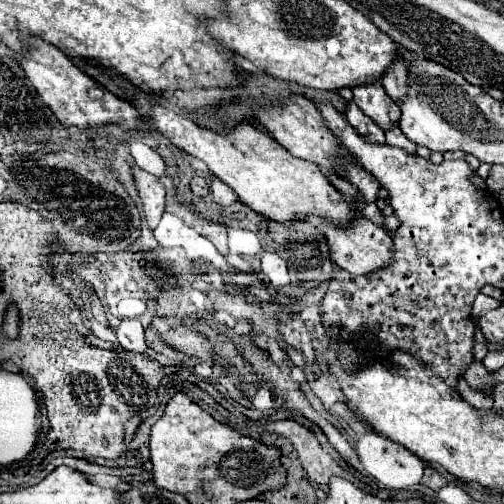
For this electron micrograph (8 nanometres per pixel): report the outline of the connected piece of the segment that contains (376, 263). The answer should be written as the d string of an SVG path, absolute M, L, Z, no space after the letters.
M358 217L350 229L332 229L328 223L326 223L326 239L328 239L328 249L330 249L330 255L332 255L332 261L354 273L354 275L370 275L370 273L376 273L378 269L384 269L386 265L390 265L392 257L394 257L394 243L390 239L390 235L374 225L372 221L364 219L364 217Z

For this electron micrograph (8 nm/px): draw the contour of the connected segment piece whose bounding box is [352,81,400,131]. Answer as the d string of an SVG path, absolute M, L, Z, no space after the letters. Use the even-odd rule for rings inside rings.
M380 81L366 85L366 87L356 87L352 89L354 93L354 103L364 111L364 115L368 115L378 127L382 127L384 131L398 127L400 121L400 109L394 101L390 101L390 97L386 95L384 87Z

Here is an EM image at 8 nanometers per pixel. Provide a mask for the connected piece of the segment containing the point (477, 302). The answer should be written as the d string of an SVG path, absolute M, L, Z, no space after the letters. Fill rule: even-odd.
M479 293L472 304L472 312L471 316L473 319L477 319L480 315L484 314L485 312L496 309L501 306L499 301L488 297L482 293Z

